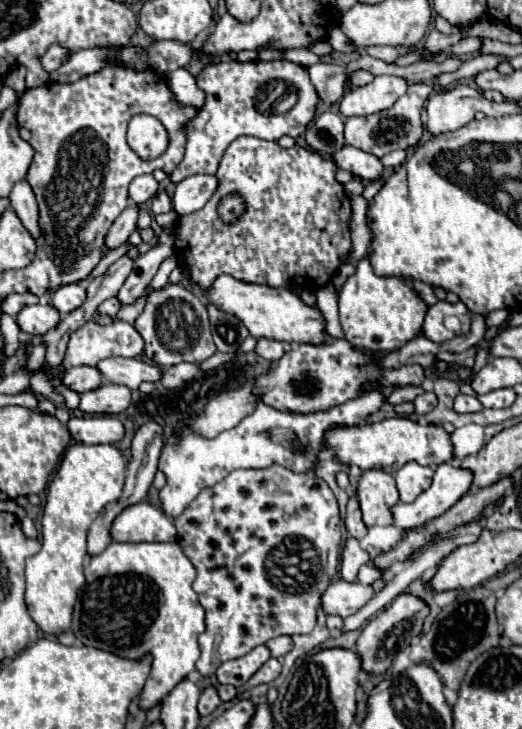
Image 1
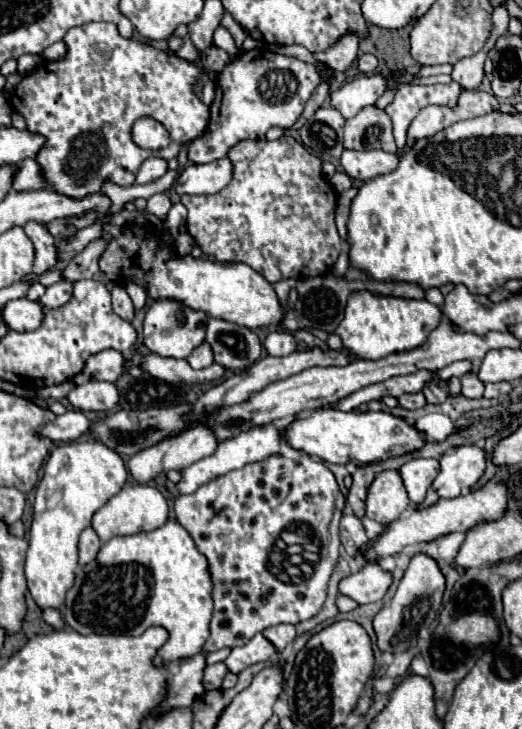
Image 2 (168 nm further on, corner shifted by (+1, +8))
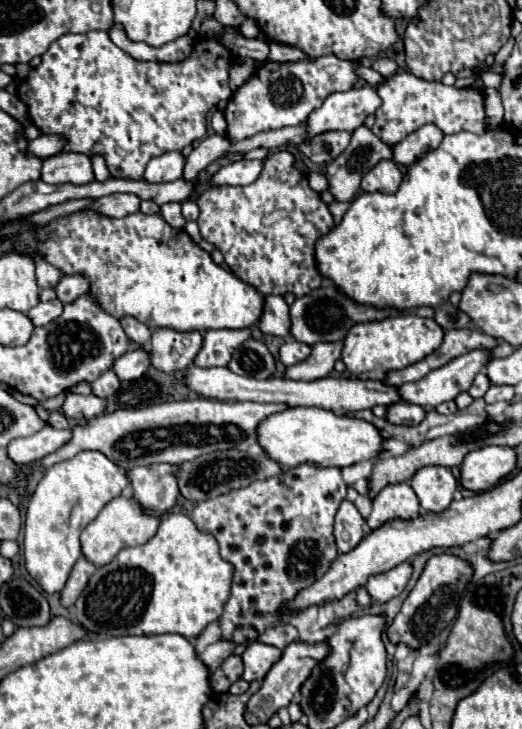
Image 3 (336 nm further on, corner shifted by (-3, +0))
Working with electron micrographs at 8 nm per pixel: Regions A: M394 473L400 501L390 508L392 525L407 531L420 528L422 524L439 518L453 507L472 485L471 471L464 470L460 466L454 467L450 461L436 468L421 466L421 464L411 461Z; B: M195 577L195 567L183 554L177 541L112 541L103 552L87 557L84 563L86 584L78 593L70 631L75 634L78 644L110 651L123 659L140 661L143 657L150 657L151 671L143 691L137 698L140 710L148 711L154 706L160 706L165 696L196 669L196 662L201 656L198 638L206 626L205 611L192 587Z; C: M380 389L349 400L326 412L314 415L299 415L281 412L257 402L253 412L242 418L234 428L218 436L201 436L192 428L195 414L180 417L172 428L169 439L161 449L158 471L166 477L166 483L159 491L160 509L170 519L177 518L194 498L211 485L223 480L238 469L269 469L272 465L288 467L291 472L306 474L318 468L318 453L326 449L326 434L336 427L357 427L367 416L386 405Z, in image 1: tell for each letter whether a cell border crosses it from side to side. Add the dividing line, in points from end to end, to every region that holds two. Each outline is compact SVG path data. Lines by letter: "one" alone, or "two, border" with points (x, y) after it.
A: two, border (434, 468), (431, 482), (424, 490), (410, 502), (400, 501)
B: one
C: one

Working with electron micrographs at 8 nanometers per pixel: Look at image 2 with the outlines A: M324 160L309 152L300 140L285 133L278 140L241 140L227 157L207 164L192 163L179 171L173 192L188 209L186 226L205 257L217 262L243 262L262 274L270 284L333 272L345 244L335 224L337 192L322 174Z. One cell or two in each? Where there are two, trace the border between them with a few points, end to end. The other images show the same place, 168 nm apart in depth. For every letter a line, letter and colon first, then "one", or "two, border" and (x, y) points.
A: two, border (227, 157), (233, 165), (233, 174), (225, 186), (209, 194), (184, 193), (180, 198)

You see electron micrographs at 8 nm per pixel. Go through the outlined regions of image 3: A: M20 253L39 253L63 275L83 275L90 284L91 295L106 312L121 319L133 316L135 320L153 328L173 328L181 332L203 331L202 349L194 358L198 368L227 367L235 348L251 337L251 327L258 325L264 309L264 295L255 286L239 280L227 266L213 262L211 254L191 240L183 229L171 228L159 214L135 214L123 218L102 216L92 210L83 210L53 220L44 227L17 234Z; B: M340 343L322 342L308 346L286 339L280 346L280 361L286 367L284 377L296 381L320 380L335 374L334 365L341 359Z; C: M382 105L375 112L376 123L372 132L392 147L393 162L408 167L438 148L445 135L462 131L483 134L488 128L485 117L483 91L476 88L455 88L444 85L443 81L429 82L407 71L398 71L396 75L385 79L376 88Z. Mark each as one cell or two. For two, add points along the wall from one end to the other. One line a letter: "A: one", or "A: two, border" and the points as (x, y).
A: two, border (250, 329), (248, 327), (238, 329), (210, 328), (203, 331)
B: two, border (311, 347), (310, 352), (304, 359), (286, 367)
C: two, border (444, 135), (434, 123), (427, 122), (408, 133), (392, 147)

